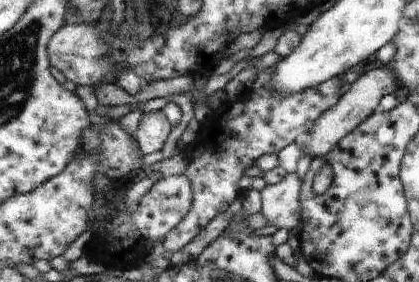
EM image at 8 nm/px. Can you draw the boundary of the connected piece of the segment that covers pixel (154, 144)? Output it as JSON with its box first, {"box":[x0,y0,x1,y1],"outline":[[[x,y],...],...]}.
{"box":[134,109,172,155],"outline":[[[162,109],[144,112],[134,132],[134,140],[138,142],[143,155],[162,150],[172,124]]]}

